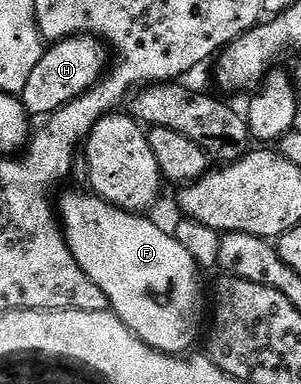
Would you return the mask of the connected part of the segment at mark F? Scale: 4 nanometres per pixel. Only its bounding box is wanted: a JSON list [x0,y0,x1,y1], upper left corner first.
[58,189,206,357]

